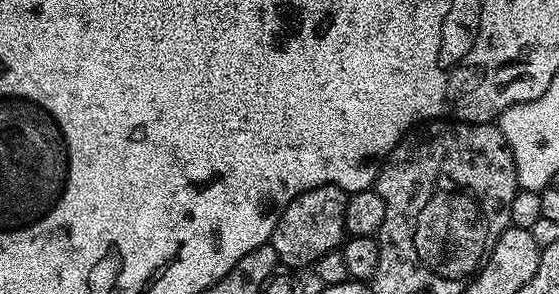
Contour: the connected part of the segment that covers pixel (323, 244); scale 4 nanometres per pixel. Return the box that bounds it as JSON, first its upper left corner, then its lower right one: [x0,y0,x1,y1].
[271,183,347,269]

